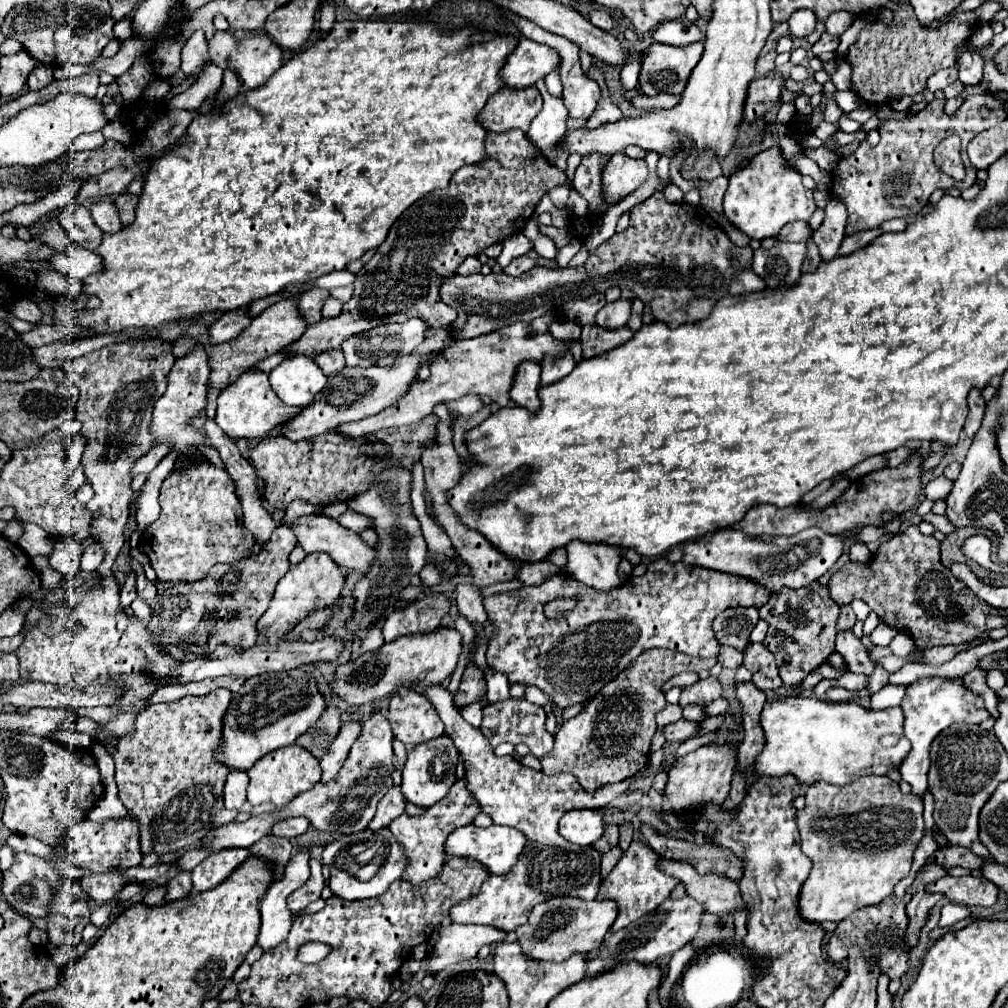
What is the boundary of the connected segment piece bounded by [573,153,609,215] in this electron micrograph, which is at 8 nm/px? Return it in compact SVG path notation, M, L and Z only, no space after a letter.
M587 155L581 159L575 177L573 177L573 185L575 191L587 199L589 203L589 213L595 215L597 207L603 207L603 199L601 199L601 167L609 161L609 157L605 155Z

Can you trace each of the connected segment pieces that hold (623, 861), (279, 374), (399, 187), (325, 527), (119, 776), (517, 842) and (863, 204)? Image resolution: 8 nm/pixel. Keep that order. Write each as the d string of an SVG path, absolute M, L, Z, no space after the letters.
M633 841L631 847L623 853L619 863L615 865L615 869L609 873L609 877L601 883L597 899L611 899L619 907L619 915L617 915L615 923L611 925L611 931L619 931L619 929L627 927L629 923L641 919L643 915L655 911L669 897L669 893L677 887L677 881L673 877L669 877L657 869L657 861L659 861L659 855L655 851L651 851L651 847L647 847L647 843Z
M295 355L285 359L269 373L271 385L277 395L295 407L307 407L317 393L327 385L325 373L317 367L317 363L305 355Z
M343 21L335 23L327 35L315 41L309 49L299 51L289 63L285 63L263 87L255 91L243 91L229 99L219 109L199 115L187 127L187 141L177 145L173 151L155 159L151 171L145 175L143 191L139 195L139 205L135 209L135 221L123 227L115 235L103 233L101 245L95 253L103 259L103 273L91 275L91 279L83 279L81 293L87 297L99 297L101 305L95 309L75 309L75 299L69 295L53 299L53 323L67 327L83 327L87 333L81 337L93 335L111 335L111 333L127 333L127 331L159 331L165 323L191 319L205 313L215 311L233 311L241 305L249 305L257 299L283 291L287 285L307 283L331 271L345 269L351 261L359 259L365 251L377 249L395 219L411 207L417 199L433 189L443 189L449 185L451 175L463 165L475 165L485 157L483 139L487 131L477 123L477 113L485 107L487 99L503 87L499 79L499 71L507 59L507 55L515 49L515 37L495 37L487 43L469 45L469 37L475 29L453 29L441 31L435 23L419 21Z
M315 513L315 515L305 515L305 517L299 517L295 521L289 521L289 523L283 521L283 523L295 531L297 541L299 541L299 545L303 547L303 551L307 555L323 551L323 553L327 553L333 559L335 565L339 565L343 569L357 569L361 573L365 573L367 567L371 565L375 549L369 547L367 543L363 543L361 537L355 531L339 525L335 519L329 519L329 517L321 515L321 513Z
M215 689L205 697L185 695L171 703L149 705L137 715L135 733L119 739L111 751L119 799L139 823L143 855L191 849L211 831L213 815L223 809L223 787L229 775L225 765L215 763L221 719L229 701L229 689Z
M467 825L467 827L459 827L455 829L449 837L447 837L447 843L445 843L445 851L447 855L451 857L467 857L467 859L473 859L473 861L479 861L491 875L503 875L507 873L519 853L523 851L525 847L525 835L513 827L501 827L501 825L491 825L491 827L475 827L475 825Z
M981 93L969 95L953 115L945 113L945 99L933 99L913 117L905 117L901 121L891 119L883 123L879 129L881 141L875 147L871 147L867 141L861 141L851 155L841 157L839 165L831 173L831 195L845 203L849 213L845 235L875 229L883 221L895 217L913 217L929 203L929 197L935 189L955 187L955 179L939 171L933 163L935 145L939 145L939 141L949 135L961 137L961 153L967 177L963 183L959 183L959 189L969 189L977 181L977 169L971 167L971 161L965 155L965 147L975 137L975 133L965 131L965 123L983 123L983 129L989 129L1003 119L1007 119L1005 103L989 93Z

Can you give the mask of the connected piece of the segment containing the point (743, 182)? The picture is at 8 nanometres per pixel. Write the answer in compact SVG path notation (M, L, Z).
M771 147L755 155L743 169L729 177L729 189L723 201L725 217L739 227L751 239L767 239L789 221L807 221L815 211L813 191L807 191L801 183L801 175L783 165L781 149Z

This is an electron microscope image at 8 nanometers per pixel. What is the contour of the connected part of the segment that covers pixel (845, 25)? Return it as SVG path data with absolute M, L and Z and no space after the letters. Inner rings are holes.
M837 11L835 15L827 17L827 21L825 21L827 33L831 33L831 35L843 35L849 29L849 25L853 23L853 19L855 19L855 13Z

